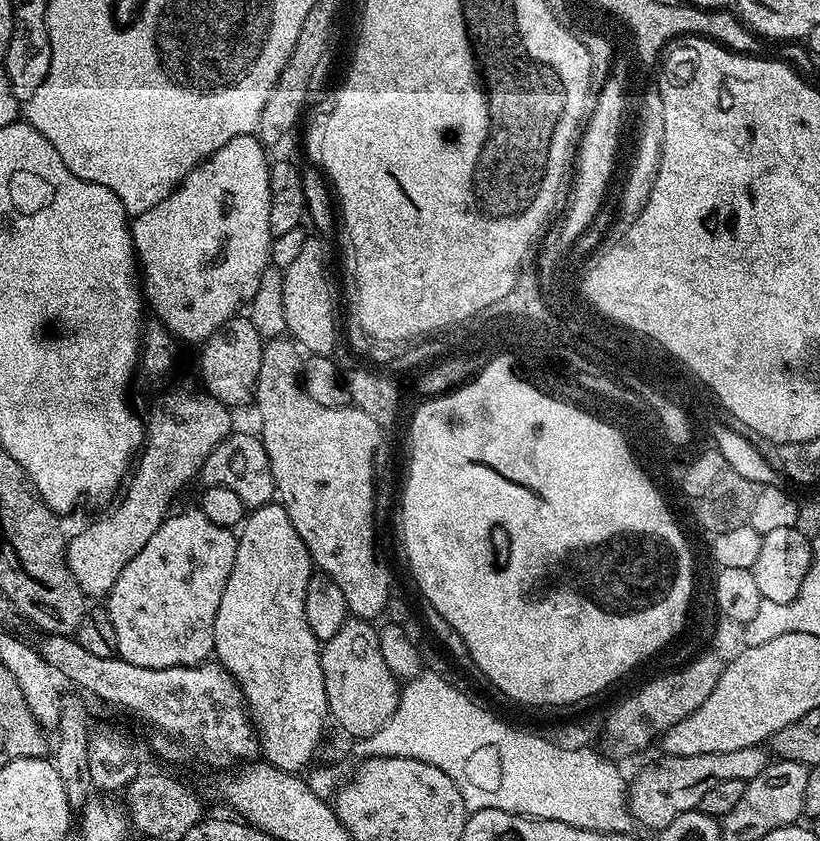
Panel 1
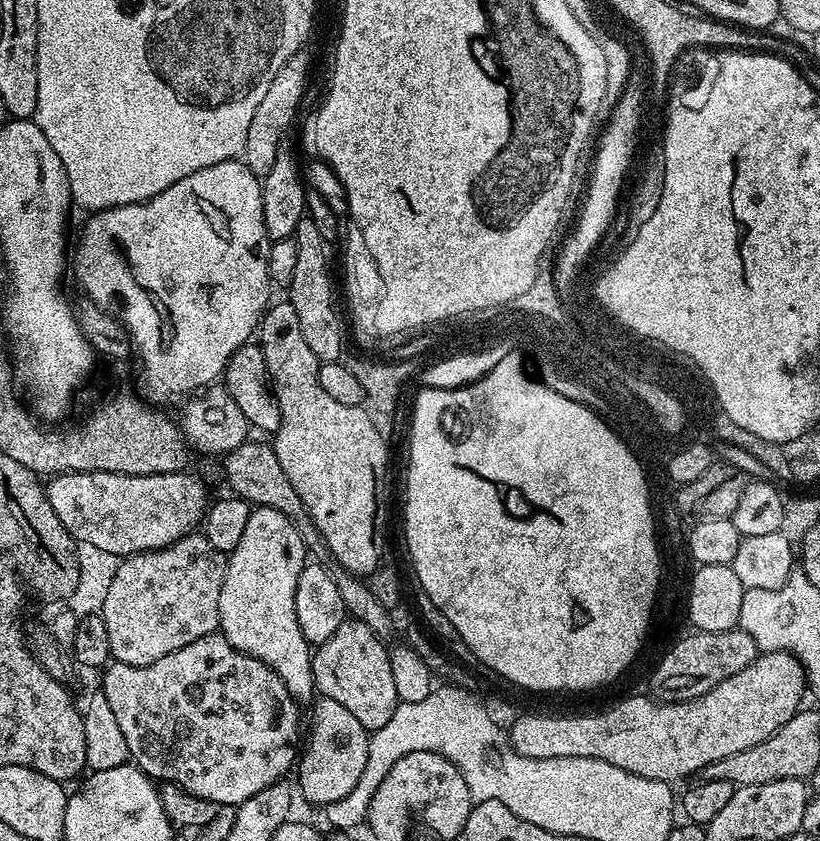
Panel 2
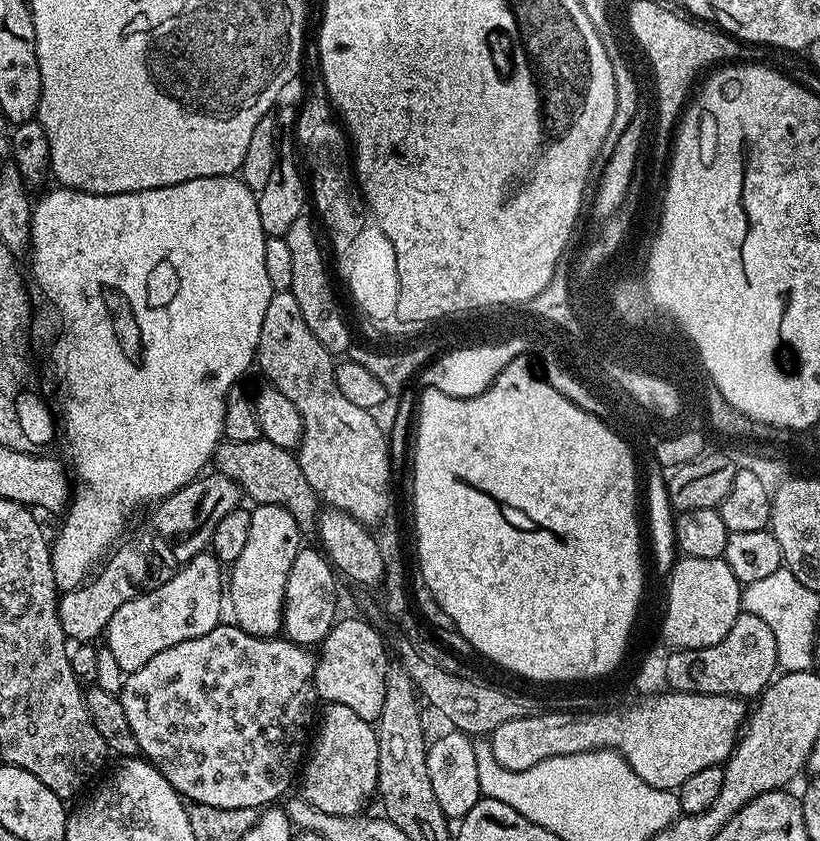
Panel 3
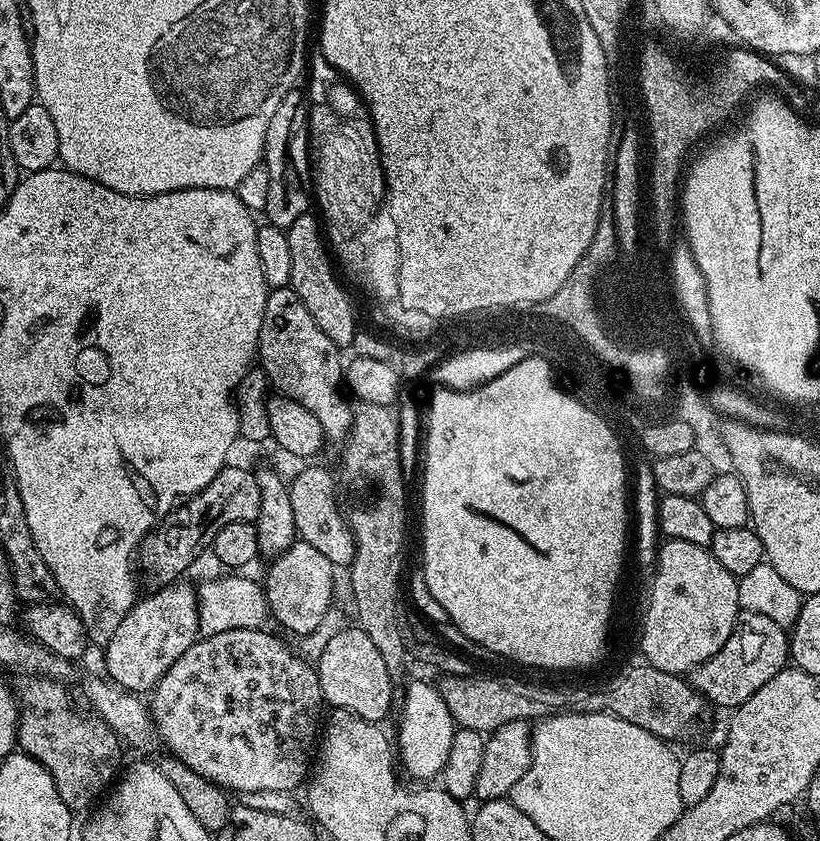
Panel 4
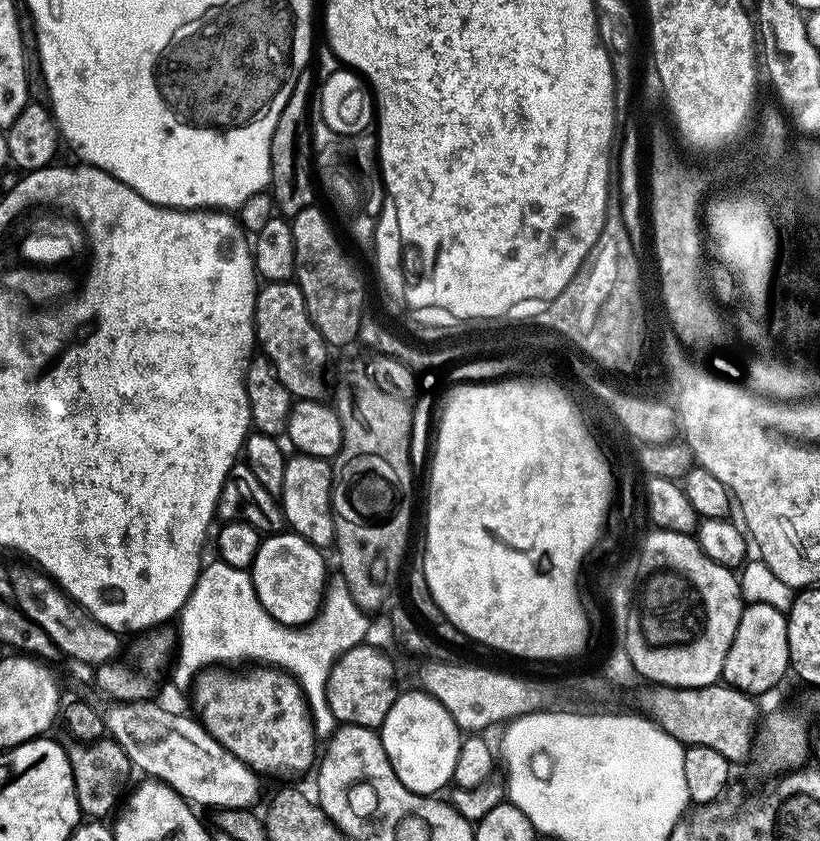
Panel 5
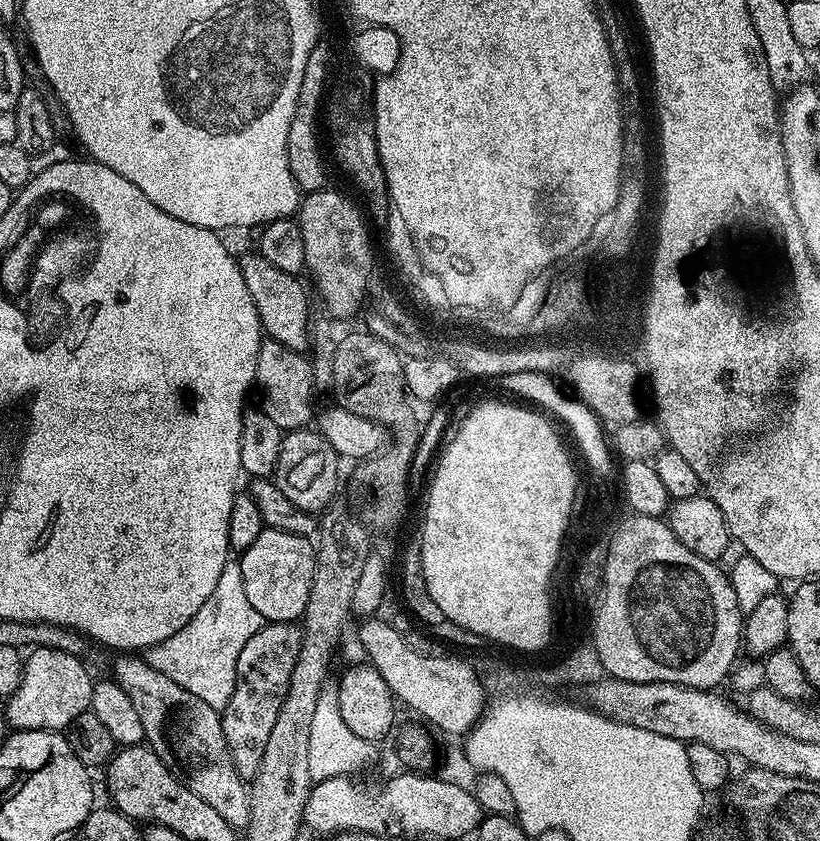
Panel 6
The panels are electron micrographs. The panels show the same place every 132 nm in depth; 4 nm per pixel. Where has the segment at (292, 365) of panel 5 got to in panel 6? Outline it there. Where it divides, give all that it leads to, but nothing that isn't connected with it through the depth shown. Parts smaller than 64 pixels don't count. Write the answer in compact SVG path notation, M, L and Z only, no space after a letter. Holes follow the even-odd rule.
M258 254L240 256L238 260L246 290L258 310L260 327L269 340L282 342L295 352L304 352L310 344L310 315L308 316L308 292L300 285L300 276L286 274Z

